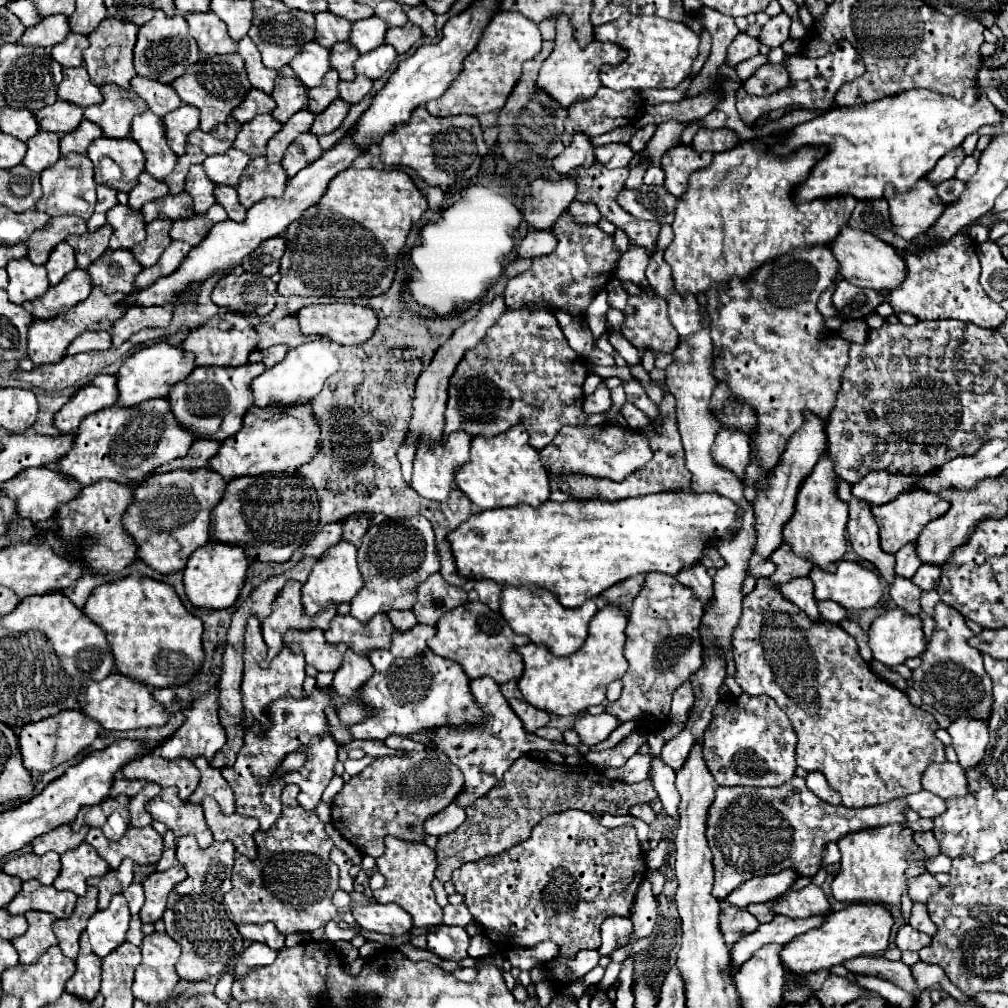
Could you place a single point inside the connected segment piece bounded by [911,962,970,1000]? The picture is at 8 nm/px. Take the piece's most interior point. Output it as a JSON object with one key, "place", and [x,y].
{"place":[925,975]}

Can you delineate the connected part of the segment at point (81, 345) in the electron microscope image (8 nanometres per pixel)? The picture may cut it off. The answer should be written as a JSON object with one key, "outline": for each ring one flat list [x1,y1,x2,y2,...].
{"outline":[[84,332,72,340,68,346,68,354,90,352,90,350,108,350,112,346,112,338,108,332]]}

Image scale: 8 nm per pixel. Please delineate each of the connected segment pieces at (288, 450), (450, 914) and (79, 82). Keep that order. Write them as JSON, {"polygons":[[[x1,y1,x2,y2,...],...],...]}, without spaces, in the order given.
{"polygons":[[[308,404,288,406,288,408,250,408,244,416,242,430,236,436,224,440,218,456,212,456,208,468,218,472,224,480,240,476,260,476,264,472,284,472,298,470,302,464,310,462,318,452,320,430,312,418]],[[448,904,444,908,444,924,446,926,466,926,472,920,472,914,468,912,468,908,464,904,452,906]],[[64,68,64,80,58,86,58,98,80,108,100,104,100,88,90,82,86,68]]]}

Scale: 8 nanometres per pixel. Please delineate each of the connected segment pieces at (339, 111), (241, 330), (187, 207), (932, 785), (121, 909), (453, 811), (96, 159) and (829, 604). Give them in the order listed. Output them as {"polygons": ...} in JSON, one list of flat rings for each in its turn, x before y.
{"polygons":[[[336,98,322,114,316,116,310,132,316,134,316,136,330,134,330,132,334,132,342,124,346,114,348,114,348,104,344,100,340,100,340,98]],[[226,312,224,318,214,316,204,326,190,330,180,348,194,354,196,366,242,366,248,362,248,354,256,348,258,334,248,324,248,320,236,312]],[[182,192,178,196,164,196,160,200,154,200,154,202,148,202,142,206,142,216,144,216,144,222,150,224,152,220,156,218,166,218,166,220,184,220,184,218,190,218,194,212,192,212,192,198]],[[958,762,930,764,922,776,922,788,944,800,958,798,966,792,966,774]],[[122,894,112,896,110,904,106,910,98,910,90,920,88,920,88,936,90,944,96,956,104,958,108,956,114,948,118,948,126,938,130,922,130,910,126,904,126,898]],[[452,802,452,804,446,806,444,810,440,810,438,814,430,816,430,818,424,822,424,830,426,830,428,834,442,836,442,834,454,832,464,820,466,820,466,812,464,812,462,808,458,808,456,802]],[[102,136,88,146,86,154,94,164,94,180,118,192,130,192,144,170,144,154,132,138]],[[822,600,822,602,818,602,818,610,820,610,822,620,832,622,832,624,838,624,840,620,846,618,846,610,844,610,840,604,832,602,832,600]]]}

